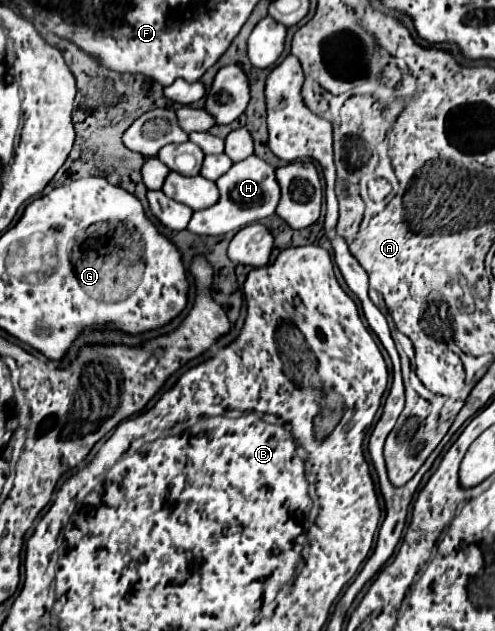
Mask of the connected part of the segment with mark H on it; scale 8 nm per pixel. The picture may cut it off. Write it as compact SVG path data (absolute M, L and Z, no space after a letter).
M251 155L239 163L233 163L231 169L221 175L217 181L219 187L219 201L209 207L207 211L193 213L187 229L197 235L223 235L229 231L243 229L245 225L265 219L275 213L275 207L279 203L279 185L275 181L275 169L267 165L257 155Z

